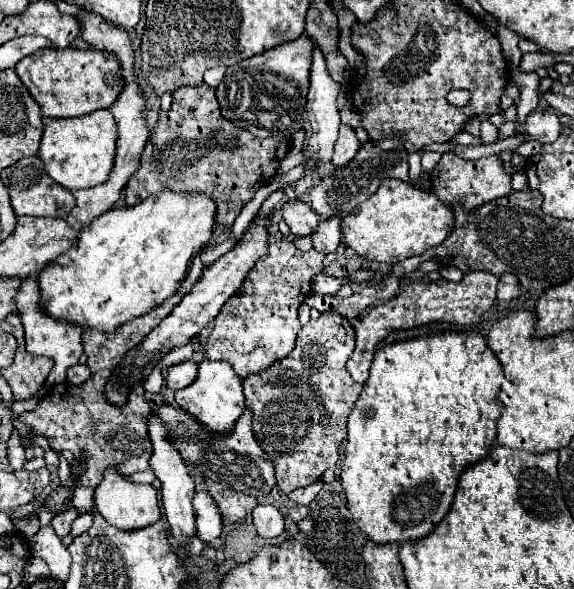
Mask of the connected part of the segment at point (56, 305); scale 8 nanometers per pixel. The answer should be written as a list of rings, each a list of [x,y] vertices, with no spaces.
[[[158,192],[136,206],[114,208],[92,220],[78,234],[76,244],[40,272],[40,296],[46,312],[58,320],[70,320],[82,328],[112,332],[124,322],[144,316],[170,298],[184,280],[192,258],[206,248],[216,228],[216,202],[204,194]]]

